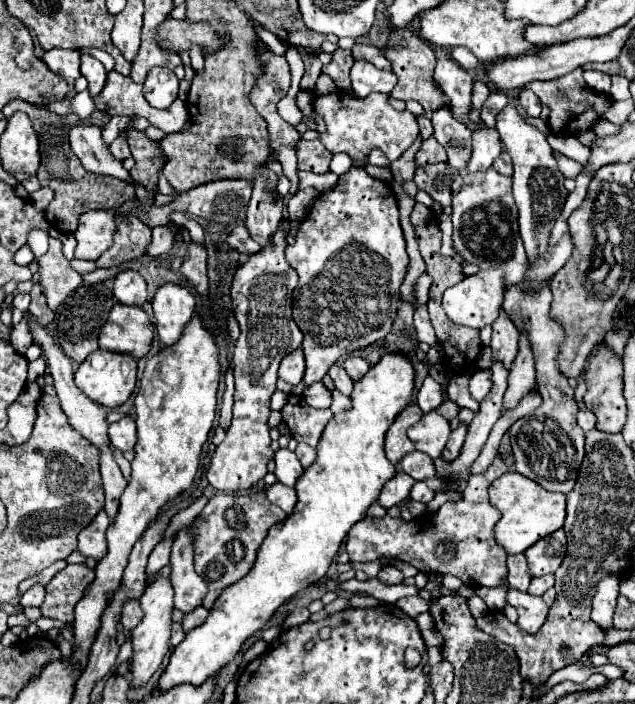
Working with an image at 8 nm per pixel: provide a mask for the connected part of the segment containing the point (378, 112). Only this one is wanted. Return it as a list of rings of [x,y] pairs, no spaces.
[[[344,92],[314,98],[314,110],[326,122],[326,132],[320,134],[320,140],[332,154],[346,152],[352,156],[354,162],[360,162],[370,154],[372,148],[380,148],[392,162],[418,138],[416,116],[410,114],[408,110],[404,112],[392,110],[388,104],[390,98],[388,94],[372,94],[364,100],[354,100],[352,104],[338,104],[338,96],[342,94]]]

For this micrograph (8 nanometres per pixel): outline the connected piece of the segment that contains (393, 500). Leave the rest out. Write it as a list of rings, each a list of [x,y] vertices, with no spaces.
[[[398,470],[396,476],[384,484],[384,488],[382,488],[382,492],[380,492],[380,496],[378,496],[376,502],[378,502],[380,506],[384,506],[384,508],[396,506],[396,504],[402,502],[404,498],[408,498],[412,484],[414,484],[414,480],[412,480],[406,472]]]

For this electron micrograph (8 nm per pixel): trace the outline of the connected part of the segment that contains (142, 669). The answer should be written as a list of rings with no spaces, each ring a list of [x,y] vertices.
[[[158,576],[142,594],[140,598],[140,606],[144,610],[144,618],[142,622],[130,632],[132,638],[132,686],[142,686],[150,680],[150,676],[158,670],[158,666],[162,664],[164,654],[170,648],[170,636],[172,636],[172,610],[174,610],[174,592],[172,592],[172,584],[168,580],[168,576]]]

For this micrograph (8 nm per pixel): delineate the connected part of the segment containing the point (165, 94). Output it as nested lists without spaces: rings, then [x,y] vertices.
[[[152,68],[144,82],[144,98],[154,108],[168,108],[178,98],[178,78],[168,68]]]

